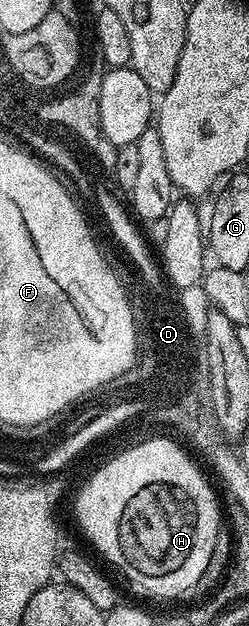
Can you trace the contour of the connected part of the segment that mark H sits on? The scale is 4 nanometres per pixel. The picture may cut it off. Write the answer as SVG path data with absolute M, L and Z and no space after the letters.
M152 437L149 441L140 441L129 449L121 451L117 457L112 457L101 469L96 469L88 477L88 482L80 489L76 497L76 521L80 524L82 532L88 536L88 541L113 565L116 569L124 572L128 581L133 581L140 589L153 593L156 597L180 597L187 594L198 583L202 571L206 571L206 563L210 563L210 555L214 555L214 543L218 539L218 531L222 527L220 521L220 505L216 502L216 493L212 490L210 482L204 478L204 473L171 441L168 437Z

